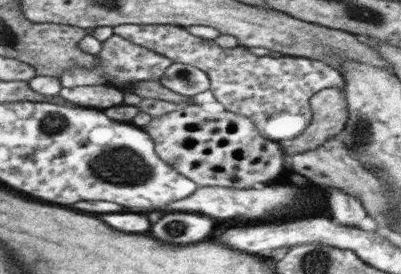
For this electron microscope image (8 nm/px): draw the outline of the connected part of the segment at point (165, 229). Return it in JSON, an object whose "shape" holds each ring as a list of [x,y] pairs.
{"shape":[[[169,214],[153,226],[153,234],[165,242],[193,244],[209,238],[213,232],[213,220],[199,214]]]}

